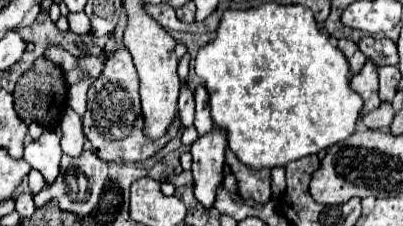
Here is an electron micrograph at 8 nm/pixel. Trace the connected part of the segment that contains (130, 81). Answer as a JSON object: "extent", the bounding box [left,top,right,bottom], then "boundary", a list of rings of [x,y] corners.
{"extent":[83,47,181,163],"boundary":[[[125,47],[115,49],[105,59],[101,75],[95,79],[95,83],[89,89],[87,111],[83,115],[83,133],[91,141],[95,155],[107,163],[139,163],[143,159],[153,157],[169,139],[173,139],[179,127],[181,123],[179,119],[175,119],[175,123],[171,125],[171,131],[159,141],[151,141],[143,135],[137,69],[133,65],[131,53]]]}

